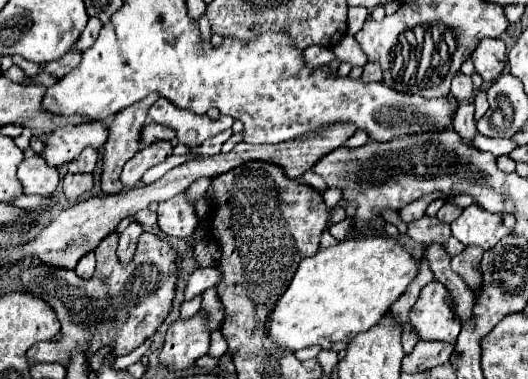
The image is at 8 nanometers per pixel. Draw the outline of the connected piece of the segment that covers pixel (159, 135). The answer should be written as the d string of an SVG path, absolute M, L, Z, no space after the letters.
M148 123L146 129L142 131L142 145L148 147L156 141L172 141L176 137L174 129L170 127L164 127L164 125L154 125L154 123Z

